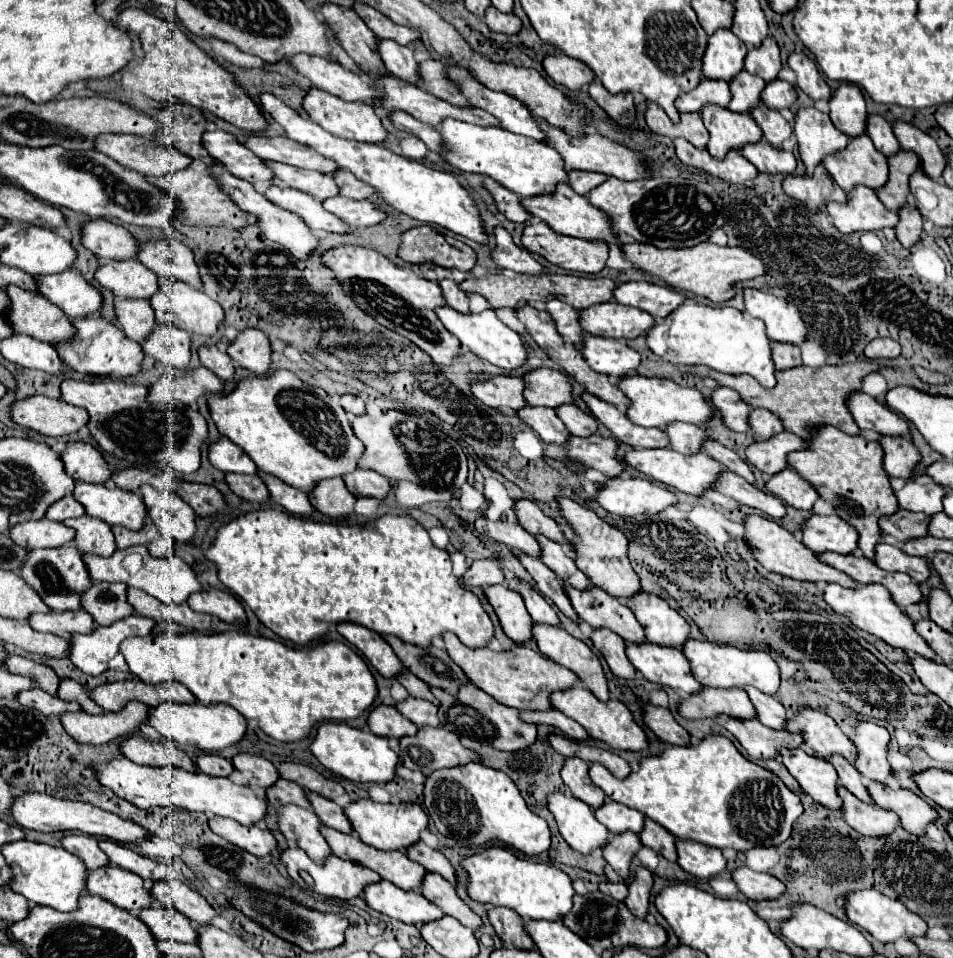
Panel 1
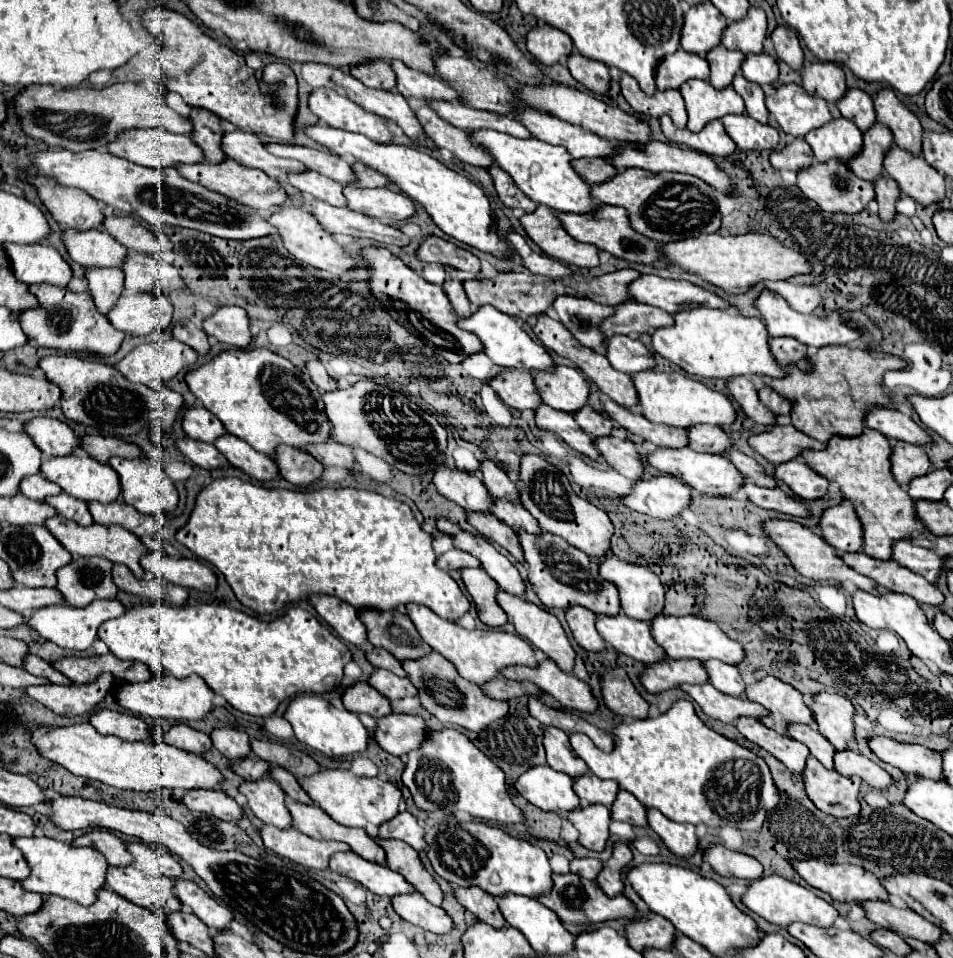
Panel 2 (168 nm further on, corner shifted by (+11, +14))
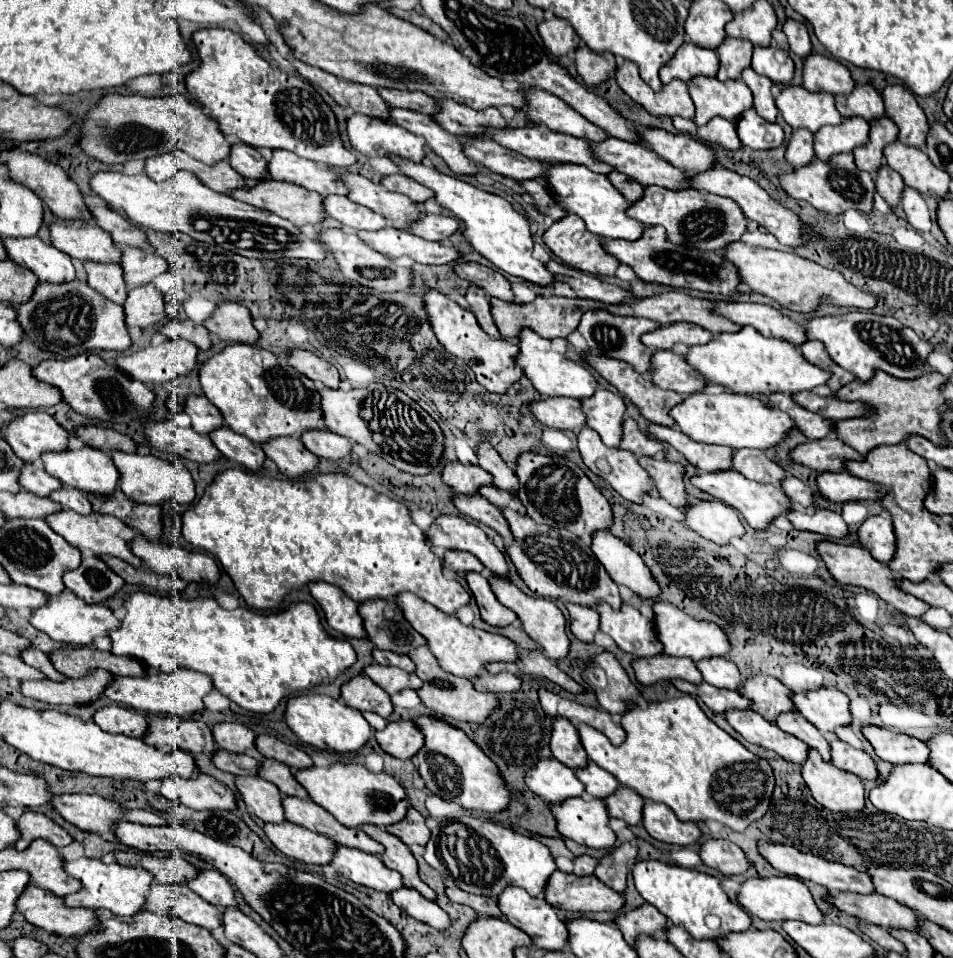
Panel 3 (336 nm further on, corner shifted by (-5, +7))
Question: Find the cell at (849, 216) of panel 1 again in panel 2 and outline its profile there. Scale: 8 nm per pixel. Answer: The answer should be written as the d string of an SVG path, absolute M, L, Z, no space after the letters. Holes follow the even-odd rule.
M830 160L824 164L814 164L808 170L802 170L798 174L798 188L814 200L824 212L844 212L844 214L858 214L862 212L868 202L874 200L874 184L856 178L852 170L848 170L848 164L842 160Z

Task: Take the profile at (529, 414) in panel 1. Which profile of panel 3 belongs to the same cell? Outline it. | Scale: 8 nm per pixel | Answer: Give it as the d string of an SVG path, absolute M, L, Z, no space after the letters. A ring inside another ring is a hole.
M584 427L584 429L578 433L578 447L580 447L580 453L582 453L584 465L586 465L592 473L596 473L598 477L606 479L606 481L612 485L612 489L618 491L624 499L640 505L642 499L644 499L650 491L656 489L654 483L652 483L652 479L650 479L650 475L648 475L648 471L640 467L640 463L638 463L638 459L636 459L634 453L624 451L624 449L608 449L608 447L600 441L600 435L598 435L596 431Z

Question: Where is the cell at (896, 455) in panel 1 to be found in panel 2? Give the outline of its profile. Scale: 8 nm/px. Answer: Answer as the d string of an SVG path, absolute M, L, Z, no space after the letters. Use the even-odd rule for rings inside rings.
M908 442L892 444L892 474L898 484L908 484L912 478L926 474L930 470L930 460L920 446L912 446Z

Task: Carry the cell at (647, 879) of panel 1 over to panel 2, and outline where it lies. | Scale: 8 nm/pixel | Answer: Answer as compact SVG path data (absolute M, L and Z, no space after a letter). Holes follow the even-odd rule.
M614 844L614 854L608 862L604 862L604 868L598 876L598 886L608 894L616 896L624 890L624 872L628 870L628 864L632 864L632 850L628 844Z

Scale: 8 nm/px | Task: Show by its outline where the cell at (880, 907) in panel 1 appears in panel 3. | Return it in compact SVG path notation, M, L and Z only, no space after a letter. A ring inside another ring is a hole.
M758 841L758 851L762 857L766 857L766 861L778 869L780 873L784 875L794 875L798 879L808 879L808 881L814 881L818 885L822 885L824 889L828 889L830 893L840 893L840 891L854 891L854 893L872 893L874 891L874 885L872 885L872 879L854 869L854 867L848 867L848 865L842 865L842 863L832 863L832 861L826 861L824 857L820 855L814 855L814 853L804 853L796 847L790 847L790 845L780 845L780 843L770 843L770 841Z

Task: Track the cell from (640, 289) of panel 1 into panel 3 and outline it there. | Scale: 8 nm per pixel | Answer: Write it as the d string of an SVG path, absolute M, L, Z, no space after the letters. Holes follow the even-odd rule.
M714 301L716 313L722 317L740 323L752 325L764 337L778 337L790 341L792 345L802 345L808 341L804 333L804 325L792 321L790 317L782 315L778 309L770 305L756 305L756 303L736 303L736 301Z

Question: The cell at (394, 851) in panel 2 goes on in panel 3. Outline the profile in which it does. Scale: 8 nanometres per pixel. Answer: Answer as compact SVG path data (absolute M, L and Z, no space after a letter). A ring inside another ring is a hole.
M362 825L362 831L368 837L372 837L374 841L378 841L380 845L384 845L384 853L380 853L382 863L388 869L398 871L402 875L406 887L412 887L418 893L422 893L426 899L432 899L434 901L436 893L426 883L420 881L416 859L412 857L412 853L408 851L408 847L398 837L392 837L388 831L384 831L384 829L376 827L376 825Z

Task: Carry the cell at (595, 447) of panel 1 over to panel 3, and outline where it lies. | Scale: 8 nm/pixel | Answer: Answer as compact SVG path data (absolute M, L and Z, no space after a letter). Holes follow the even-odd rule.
M640 457L640 465L650 473L660 497L664 497L670 505L684 511L690 501L684 489L684 473L686 467L682 463L666 461L664 457Z

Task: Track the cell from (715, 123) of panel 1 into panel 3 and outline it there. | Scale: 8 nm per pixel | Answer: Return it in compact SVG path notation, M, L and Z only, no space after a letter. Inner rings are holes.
M694 77L688 81L688 93L696 107L696 125L706 125L716 115L734 121L742 111L752 107L752 93L740 79L718 81L716 77Z

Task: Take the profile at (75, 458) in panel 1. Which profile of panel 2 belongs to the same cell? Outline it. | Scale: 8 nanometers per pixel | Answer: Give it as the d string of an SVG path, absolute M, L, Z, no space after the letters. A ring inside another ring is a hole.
M38 416L26 424L24 432L32 438L32 442L42 450L46 458L70 456L80 446L80 436L62 420Z

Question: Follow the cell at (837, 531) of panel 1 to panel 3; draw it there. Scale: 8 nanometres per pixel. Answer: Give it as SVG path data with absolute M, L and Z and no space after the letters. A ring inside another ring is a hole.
M882 515L868 517L862 523L858 537L860 537L860 543L868 547L872 557L880 563L888 563L896 553L896 539L894 539L896 535L892 529L892 521L888 517L882 517Z

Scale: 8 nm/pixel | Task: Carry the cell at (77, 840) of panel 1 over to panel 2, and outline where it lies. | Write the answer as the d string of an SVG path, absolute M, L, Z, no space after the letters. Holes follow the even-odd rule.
M90 830L90 832L84 832L82 836L78 836L72 844L74 846L92 846L100 854L104 854L104 858L110 866L128 866L128 864L132 864L132 856L126 852L124 842L120 838L116 838L112 832Z

